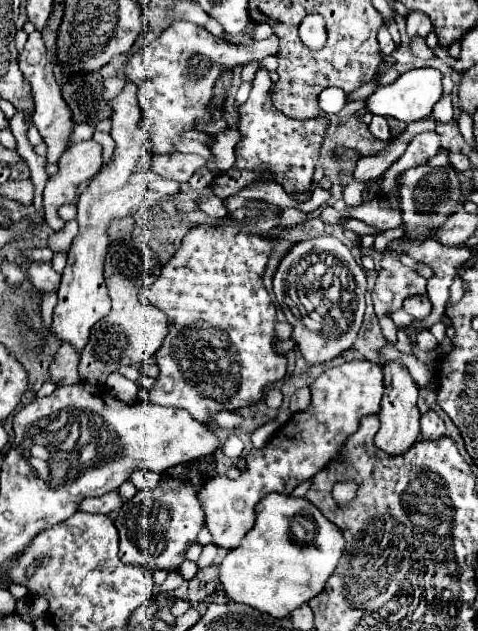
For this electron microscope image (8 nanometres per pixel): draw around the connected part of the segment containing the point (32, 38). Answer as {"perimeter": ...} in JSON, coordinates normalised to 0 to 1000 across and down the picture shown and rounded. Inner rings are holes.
{"perimeter":[[[67,51],[59,57],[59,67],[54,67],[54,73],[42,86],[38,101],[42,101],[42,111],[54,120],[54,127],[67,133],[67,149],[71,149],[71,158],[75,158],[75,177],[71,177],[67,190],[71,190],[71,200],[79,203],[79,209],[84,209],[92,228],[96,228],[96,254],[117,257],[130,247],[130,241],[142,235],[146,216],[155,209],[155,203],[151,203],[155,193],[151,193],[151,184],[146,184],[138,162],[130,158],[126,136],[121,136],[117,120],[113,120],[113,108],[105,108],[100,82],[96,82],[88,57],[79,51]]]}

